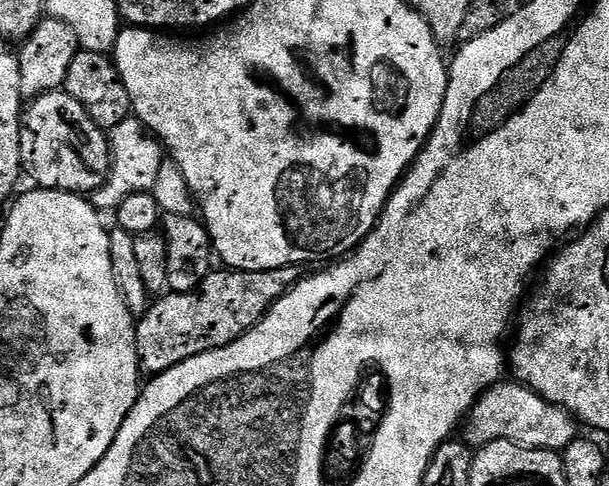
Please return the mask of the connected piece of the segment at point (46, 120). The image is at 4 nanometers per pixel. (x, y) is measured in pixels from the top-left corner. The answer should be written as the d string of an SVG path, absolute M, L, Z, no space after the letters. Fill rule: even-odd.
M64 89L38 95L24 108L21 120L22 168L43 191L92 196L108 181L112 165L110 136Z

